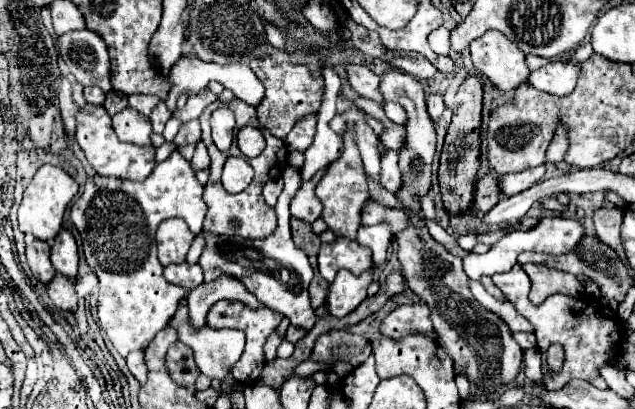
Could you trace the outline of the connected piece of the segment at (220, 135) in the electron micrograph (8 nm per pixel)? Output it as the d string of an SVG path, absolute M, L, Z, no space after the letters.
M220 107L212 113L212 139L220 151L228 151L234 141L234 113L230 109Z

